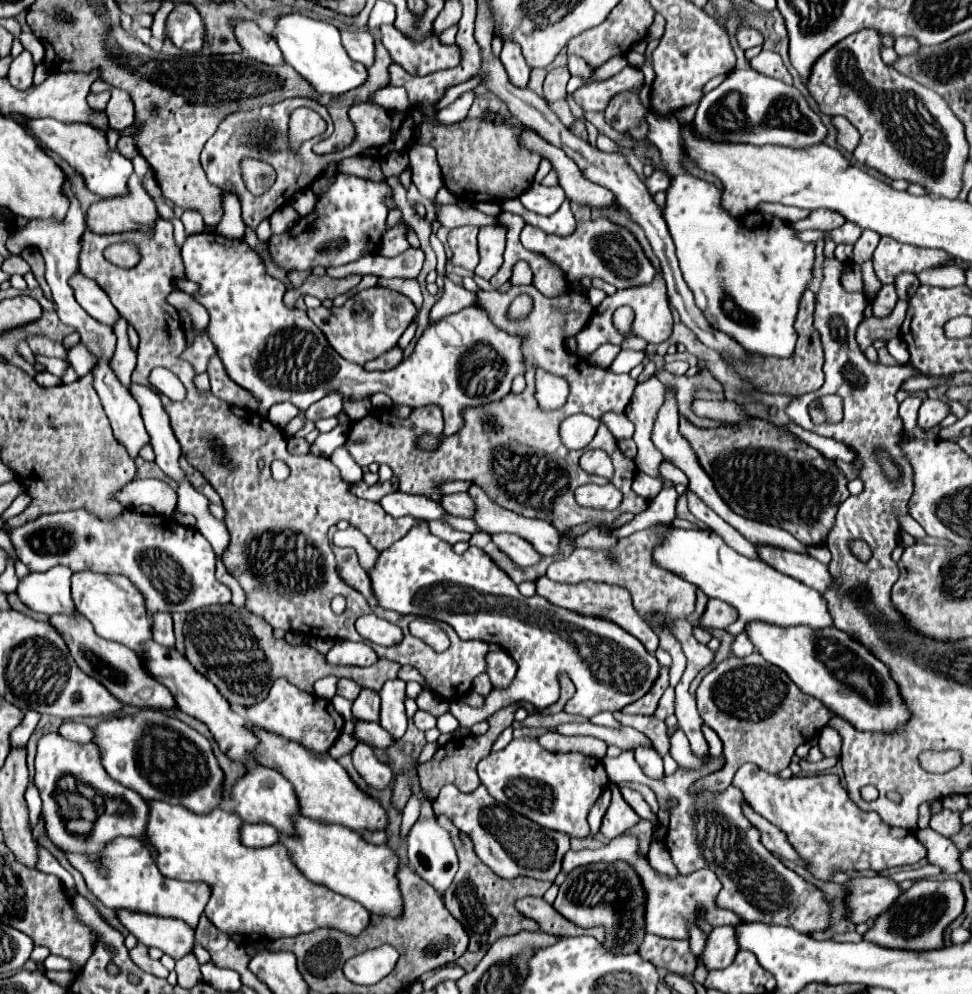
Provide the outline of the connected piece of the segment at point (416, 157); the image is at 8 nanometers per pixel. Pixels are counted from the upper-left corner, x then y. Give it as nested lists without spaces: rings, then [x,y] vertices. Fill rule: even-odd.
[[[416,143],[408,151],[410,155],[410,169],[412,169],[412,183],[424,197],[434,199],[438,189],[442,187],[442,173],[436,161],[436,151],[430,145]]]

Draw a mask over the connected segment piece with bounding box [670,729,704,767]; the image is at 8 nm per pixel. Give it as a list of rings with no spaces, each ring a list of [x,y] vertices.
[[[676,729],[676,733],[672,735],[670,739],[670,753],[672,757],[676,759],[678,765],[700,765],[704,759],[702,757],[696,757],[692,751],[690,751],[690,745],[688,745],[688,737],[684,735],[682,729]]]

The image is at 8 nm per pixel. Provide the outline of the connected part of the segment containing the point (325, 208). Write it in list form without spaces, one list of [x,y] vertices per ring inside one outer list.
[[[338,173],[338,179],[330,189],[318,197],[316,211],[308,217],[302,217],[292,231],[282,235],[272,235],[268,245],[274,263],[290,269],[312,269],[316,265],[322,267],[338,267],[350,261],[360,259],[366,251],[374,253],[376,239],[384,233],[384,223],[388,209],[384,201],[392,195],[392,189],[386,183],[372,183],[354,175]]]

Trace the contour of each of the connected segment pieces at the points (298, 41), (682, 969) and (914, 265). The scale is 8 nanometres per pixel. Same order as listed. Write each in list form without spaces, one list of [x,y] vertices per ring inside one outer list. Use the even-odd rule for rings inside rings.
[[[300,13],[282,15],[276,19],[274,39],[282,51],[284,61],[294,67],[296,73],[300,73],[300,77],[304,77],[318,93],[342,95],[366,81],[366,67],[346,55],[340,43],[340,31],[332,23],[318,21]]]
[[[646,935],[638,955],[668,973],[692,975],[696,969],[696,959],[690,957],[688,941],[670,941],[656,935]]]
[[[882,237],[880,245],[874,251],[874,271],[878,279],[886,283],[894,283],[896,275],[902,271],[910,273],[920,273],[924,269],[934,269],[934,267],[946,267],[952,265],[954,257],[936,251],[936,249],[918,249],[908,243],[898,243],[896,239]]]

